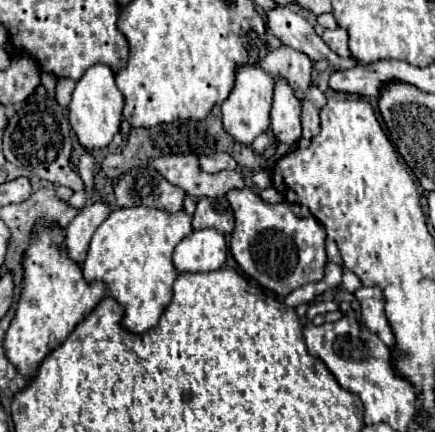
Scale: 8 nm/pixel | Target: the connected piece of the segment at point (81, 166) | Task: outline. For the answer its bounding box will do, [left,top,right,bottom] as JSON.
[78,151,96,193]

